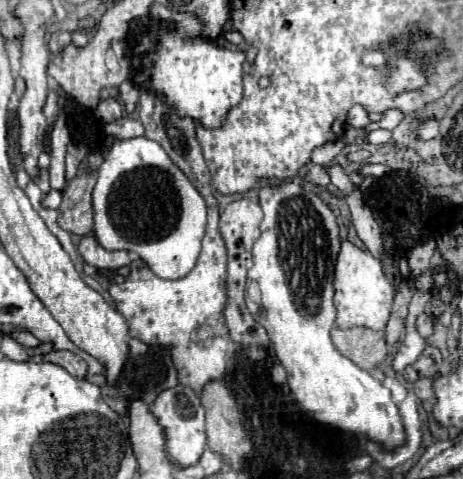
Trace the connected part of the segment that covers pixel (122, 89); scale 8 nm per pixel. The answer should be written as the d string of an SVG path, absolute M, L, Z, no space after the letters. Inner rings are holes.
M128 81L128 83L122 83L122 85L118 87L118 93L120 93L120 101L124 103L126 113L128 113L128 115L134 113L136 103L138 103L138 99L140 99L140 91Z

